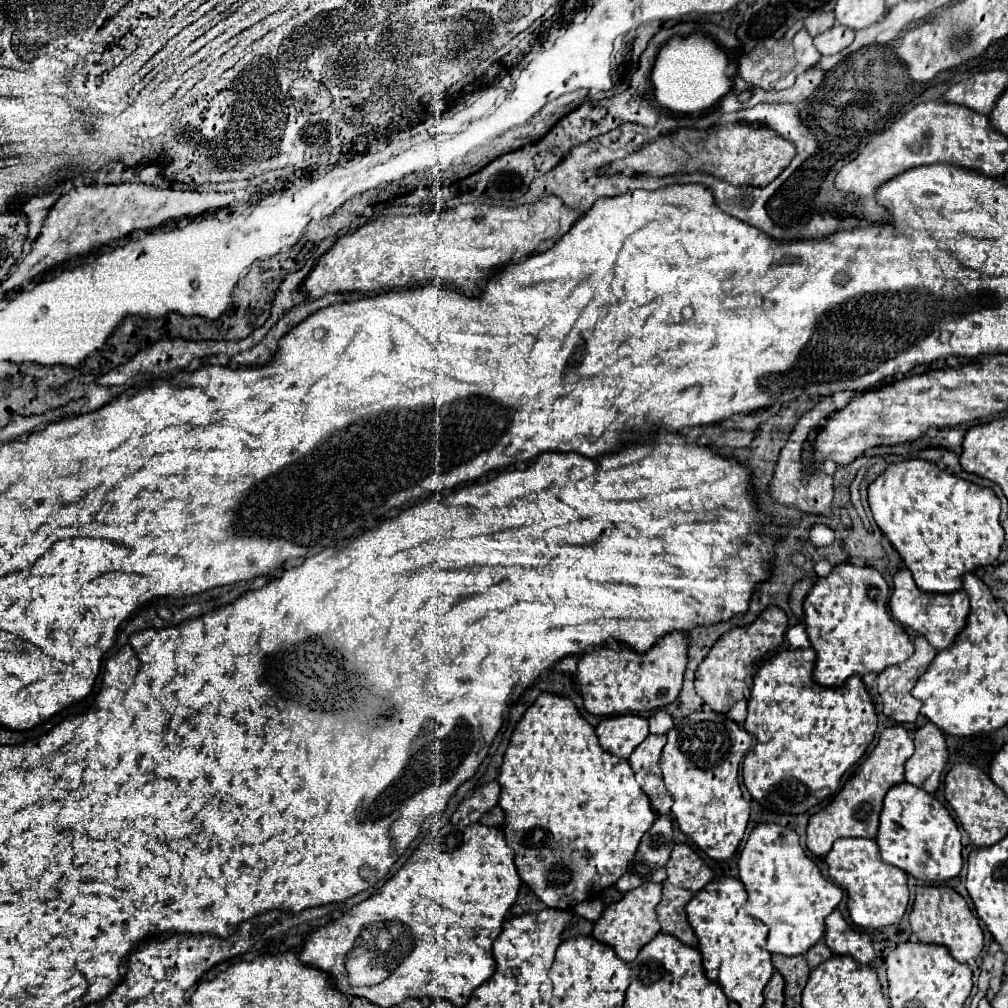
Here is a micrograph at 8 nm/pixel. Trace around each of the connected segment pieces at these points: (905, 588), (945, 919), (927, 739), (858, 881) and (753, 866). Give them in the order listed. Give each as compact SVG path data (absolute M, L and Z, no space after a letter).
M900 569L894 575L890 611L896 621L900 621L904 627L910 627L916 633L924 635L930 645L934 645L938 651L942 651L942 649L952 647L958 633L964 629L970 607L968 607L968 595L964 589L960 589L956 593L926 593L916 587L908 569Z
M944 885L916 887L916 899L910 913L910 929L920 943L944 945L950 955L960 963L974 961L984 949L984 935L978 925L978 919L968 909L964 897Z
M926 723L914 733L914 755L906 761L906 781L934 793L940 785L940 775L948 761L948 749L944 741L944 733Z
M838 839L832 851L826 855L830 877L848 893L848 913L854 925L864 929L880 929L894 925L902 919L908 905L906 873L880 859L880 851L874 839Z
M760 823L750 833L740 853L740 881L746 887L748 901L746 913L768 925L770 953L780 955L802 955L824 935L824 919L838 907L842 889L824 879L812 859L806 857L800 847L798 835L776 823Z

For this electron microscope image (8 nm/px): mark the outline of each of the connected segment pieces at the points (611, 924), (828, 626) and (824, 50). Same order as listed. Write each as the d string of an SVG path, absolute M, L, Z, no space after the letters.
M644 883L634 891L628 891L618 903L606 907L604 915L594 923L592 937L610 945L620 959L630 963L642 945L650 943L660 933L660 923L656 917L656 905L662 901L662 883Z
M842 563L832 569L832 573L812 587L804 601L804 623L812 647L816 649L816 669L814 681L824 687L842 687L850 675L880 673L890 665L906 661L914 653L914 645L906 635L904 627L896 623L888 613L888 583L872 567L858 567L852 563Z
M834 25L834 27L826 29L824 33L820 33L818 37L814 37L814 47L822 55L834 55L834 53L846 49L852 41L854 41L854 31L850 27Z

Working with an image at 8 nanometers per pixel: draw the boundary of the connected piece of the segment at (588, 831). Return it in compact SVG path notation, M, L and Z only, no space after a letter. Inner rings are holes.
M542 693L516 725L510 745L504 753L498 781L502 785L498 805L504 809L504 835L516 853L520 879L524 879L524 883L538 895L544 905L560 911L574 909L580 901L594 897L602 889L614 885L626 873L642 835L656 819L648 798L650 800L650 795L660 781L664 783L659 766L642 767L642 771L634 771L626 759L606 753L598 743L594 727L580 717L574 703L566 697L550 693ZM651 769L651 774L659 774L656 783L643 778L650 774ZM554 873L562 873L560 877L566 883L560 887L548 885L548 879Z

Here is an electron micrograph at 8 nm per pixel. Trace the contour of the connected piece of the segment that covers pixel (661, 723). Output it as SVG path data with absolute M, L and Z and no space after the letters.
M656 711L648 719L648 723L650 723L650 733L654 733L654 735L666 735L674 727L672 717L666 711Z

